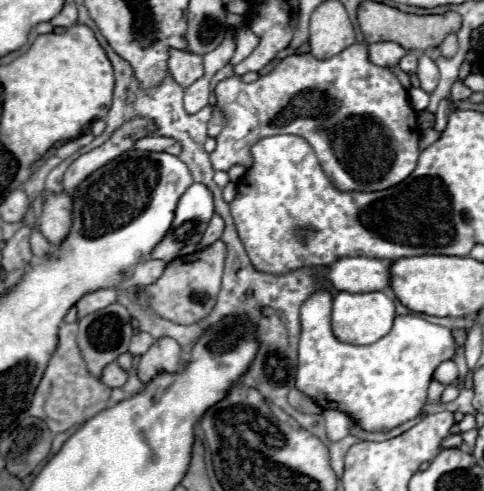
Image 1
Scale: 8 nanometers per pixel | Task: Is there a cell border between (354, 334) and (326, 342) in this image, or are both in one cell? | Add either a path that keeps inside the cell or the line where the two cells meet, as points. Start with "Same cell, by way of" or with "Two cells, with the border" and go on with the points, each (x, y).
Two cells, with the border (333, 297), (331, 327), (334, 336), (340, 342), (345, 342), (346, 344), (366, 345), (377, 342), (390, 332), (397, 315)

